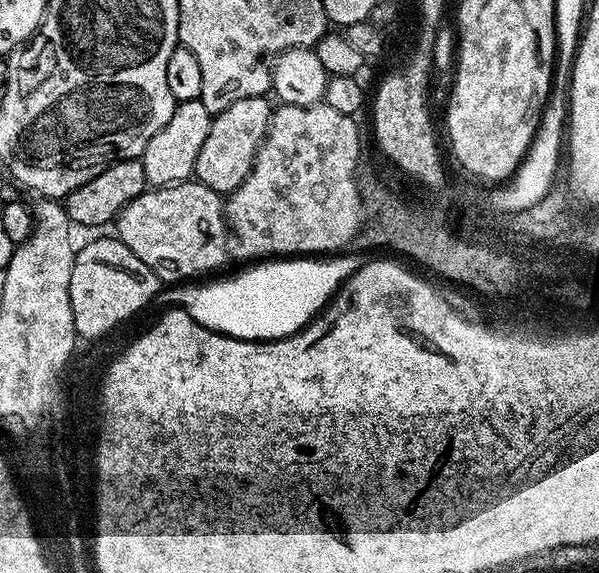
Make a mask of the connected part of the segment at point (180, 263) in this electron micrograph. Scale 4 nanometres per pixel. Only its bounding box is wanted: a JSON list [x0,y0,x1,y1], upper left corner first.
[114,182,230,286]

